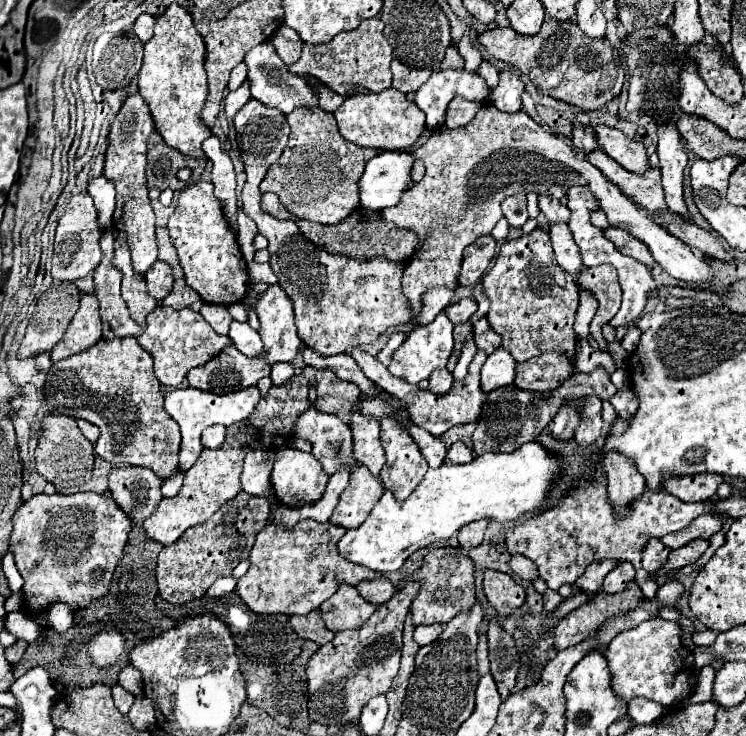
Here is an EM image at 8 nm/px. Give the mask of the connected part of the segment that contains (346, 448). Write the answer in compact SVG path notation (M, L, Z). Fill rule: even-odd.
M310 407L308 411L304 411L298 417L296 427L292 431L292 437L306 439L312 445L312 455L320 461L320 465L324 467L326 475L334 475L334 473L338 473L342 469L354 471L360 465L354 459L354 453L352 453L352 433L350 433L350 427L342 419L338 419L336 415L322 413L322 411L316 411L314 407Z

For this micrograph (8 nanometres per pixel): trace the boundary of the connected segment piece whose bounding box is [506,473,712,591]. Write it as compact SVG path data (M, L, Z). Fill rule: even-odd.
M600 473L590 483L580 483L554 509L546 509L544 513L510 527L506 533L506 545L510 555L524 555L532 559L546 585L558 591L564 583L574 583L592 561L618 559L630 561L636 569L640 569L640 553L648 539L680 531L690 525L692 519L706 513L712 513L710 499L684 503L666 491L646 491L642 499L634 503L634 511L616 521L606 495L606 475Z

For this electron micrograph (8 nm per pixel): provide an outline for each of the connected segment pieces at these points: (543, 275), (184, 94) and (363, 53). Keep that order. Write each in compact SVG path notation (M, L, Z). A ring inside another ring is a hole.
M542 229L532 231L530 235L522 235L520 239L506 241L500 247L496 263L490 267L486 277L482 279L482 287L486 297L490 299L490 311L486 315L490 327L502 337L502 347L516 359L528 361L540 353L556 351L564 353L572 363L578 353L578 339L574 333L574 315L578 309L578 287L574 279L558 267L556 257L552 255L550 235Z
M172 3L164 15L156 17L154 35L144 45L144 63L138 73L138 89L144 101L150 105L156 131L162 135L168 147L198 159L206 159L202 143L212 135L210 127L200 119L200 111L208 95L204 55L204 39L200 39L200 33L194 29L192 15L186 7Z
M374 17L374 19L362 21L360 27L354 31L338 33L328 43L322 43L322 45L304 43L302 59L298 59L288 69L300 77L312 75L320 79L324 85L328 85L338 95L348 95L352 89L368 89L368 91L380 93L388 89L392 83L392 73L390 73L392 47L384 39L382 29L384 25L380 23L378 17Z

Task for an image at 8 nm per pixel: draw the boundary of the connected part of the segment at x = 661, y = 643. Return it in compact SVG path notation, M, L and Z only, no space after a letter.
M659 616L644 621L634 629L618 633L604 655L612 673L612 689L624 703L630 703L632 697L648 697L662 707L670 707L692 693L690 679L694 677L696 665L692 651L682 645L678 623Z

